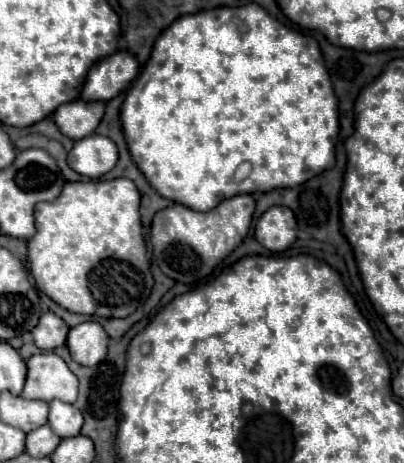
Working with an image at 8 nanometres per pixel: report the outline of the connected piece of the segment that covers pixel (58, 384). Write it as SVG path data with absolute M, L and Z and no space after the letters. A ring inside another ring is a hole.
M39 353L27 361L27 381L25 381L21 395L27 399L41 399L41 401L61 399L65 403L75 403L75 399L77 399L77 377L71 373L67 363L59 355Z

